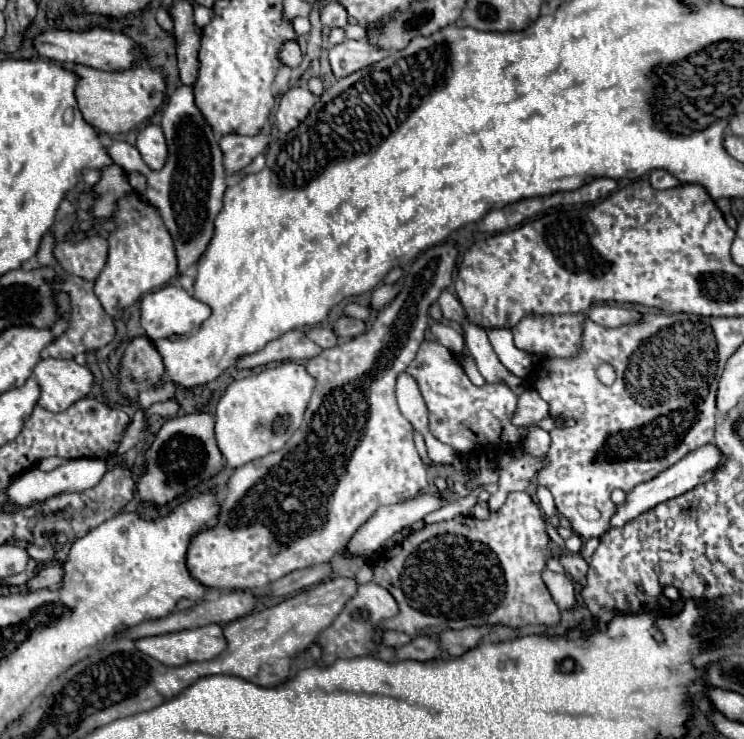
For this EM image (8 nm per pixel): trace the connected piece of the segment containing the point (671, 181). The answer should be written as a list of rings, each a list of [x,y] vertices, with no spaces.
[[[653,170],[651,176],[649,176],[649,182],[651,182],[651,186],[657,188],[657,190],[667,190],[667,188],[679,186],[679,180],[673,178],[673,176],[671,176],[669,172],[665,172],[665,170]]]

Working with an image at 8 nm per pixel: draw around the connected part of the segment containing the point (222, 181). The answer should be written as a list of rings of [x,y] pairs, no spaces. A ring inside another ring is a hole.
[[[191,86],[177,88],[169,98],[167,108],[163,110],[163,132],[169,144],[169,160],[159,172],[149,170],[141,160],[139,150],[129,146],[127,142],[113,142],[111,146],[107,146],[107,154],[127,172],[137,170],[147,176],[147,190],[141,194],[141,198],[159,210],[165,228],[173,238],[177,254],[177,274],[181,276],[187,272],[189,266],[199,262],[213,238],[213,222],[223,208],[227,176],[223,170],[219,148],[221,136],[213,132],[203,120],[199,108],[193,102]]]

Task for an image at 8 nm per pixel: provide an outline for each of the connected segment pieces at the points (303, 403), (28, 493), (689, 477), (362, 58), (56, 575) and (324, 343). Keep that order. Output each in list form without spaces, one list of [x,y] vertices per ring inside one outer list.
[[[283,362],[231,382],[219,398],[215,412],[215,438],[227,464],[241,468],[247,462],[281,450],[301,426],[313,386],[315,380],[307,374],[305,366],[297,362]]]
[[[77,458],[77,460],[65,462],[63,466],[57,466],[51,472],[43,472],[39,468],[21,472],[19,476],[15,476],[15,480],[11,480],[11,484],[3,492],[7,494],[7,498],[13,506],[27,508],[35,502],[43,502],[43,500],[49,500],[51,496],[59,496],[59,492],[83,492],[87,488],[93,488],[95,484],[99,484],[105,470],[107,470],[105,462],[99,458]]]
[[[705,444],[703,448],[697,448],[695,452],[689,452],[683,460],[679,460],[677,464],[673,464],[671,468],[667,468],[665,472],[661,472],[653,480],[635,486],[633,492],[627,494],[627,502],[621,504],[617,508],[617,512],[613,514],[611,526],[623,526],[629,520],[637,518],[639,514],[655,508],[659,502],[671,500],[675,496],[681,496],[683,492],[689,492],[691,488],[695,488],[699,484],[705,484],[707,480],[711,480],[711,476],[715,476],[715,468],[721,468],[721,466],[723,466],[723,452],[719,452],[719,448],[715,448],[715,444]]]
[[[343,40],[341,44],[329,48],[329,62],[335,78],[343,78],[351,72],[363,70],[383,60],[385,56],[389,56],[385,48],[375,48],[373,44],[359,40]]]
[[[47,560],[47,564],[43,564],[43,568],[25,586],[21,586],[21,590],[25,592],[35,592],[43,588],[59,590],[61,586],[63,586],[63,566],[55,560]]]
[[[315,326],[315,328],[307,330],[307,338],[311,338],[321,348],[333,348],[337,344],[337,336],[333,334],[333,330],[321,328],[321,326]]]

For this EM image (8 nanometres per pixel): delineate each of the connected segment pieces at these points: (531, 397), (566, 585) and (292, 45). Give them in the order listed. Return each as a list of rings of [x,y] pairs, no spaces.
[[[527,388],[521,396],[519,396],[519,404],[517,404],[517,412],[513,416],[513,424],[525,428],[529,424],[537,424],[539,420],[543,420],[549,414],[547,402],[539,396],[539,392],[535,392],[533,388]]]
[[[545,570],[543,572],[543,582],[547,584],[555,604],[561,610],[573,610],[577,606],[575,586],[573,586],[573,580],[567,574],[555,574],[551,570]]]
[[[287,40],[283,42],[283,48],[279,50],[279,62],[283,66],[289,66],[289,68],[295,68],[299,66],[303,60],[303,54],[299,50],[299,44],[295,40]]]

